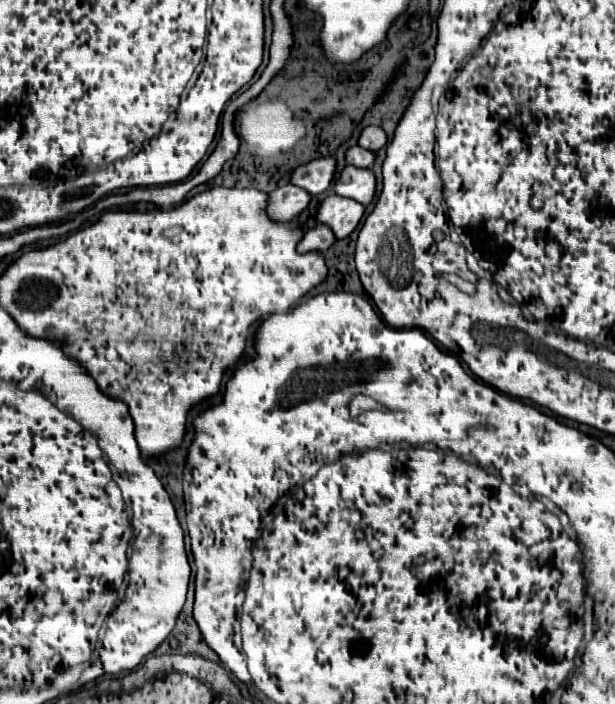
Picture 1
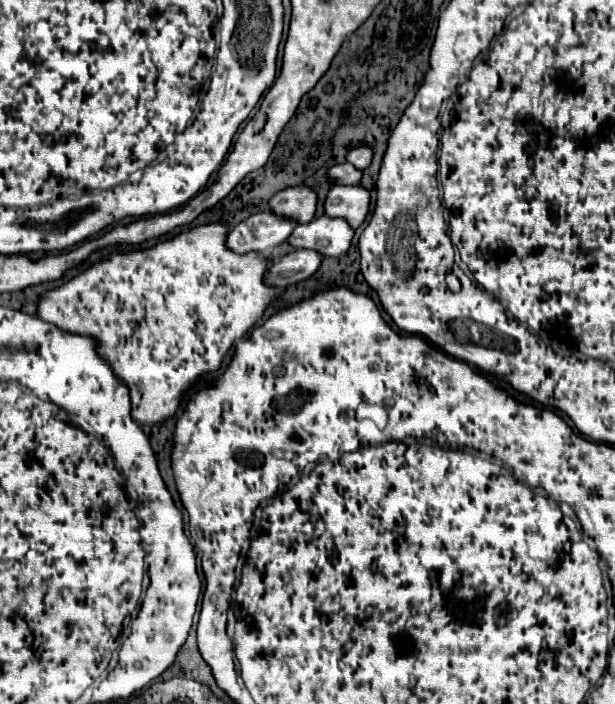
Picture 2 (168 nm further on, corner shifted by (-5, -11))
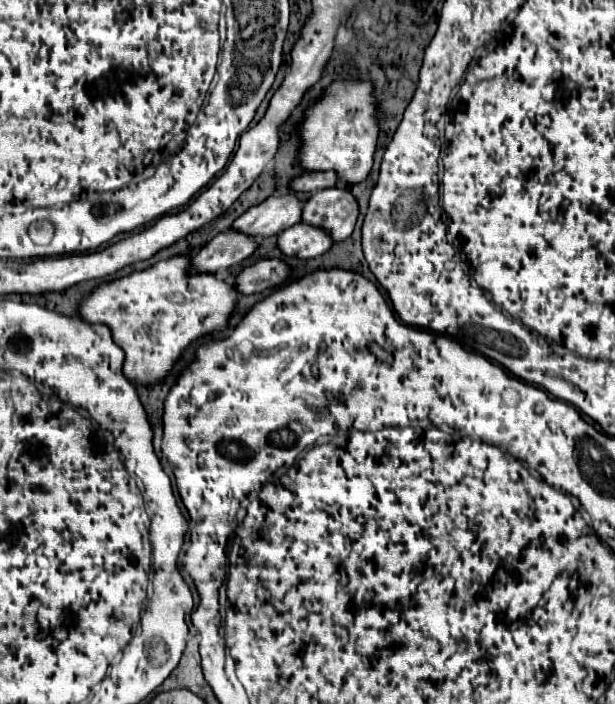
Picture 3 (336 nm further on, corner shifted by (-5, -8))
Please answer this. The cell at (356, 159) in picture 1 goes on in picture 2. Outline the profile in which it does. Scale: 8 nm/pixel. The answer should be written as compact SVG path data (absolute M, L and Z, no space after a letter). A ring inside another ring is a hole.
M350 162L332 166L328 170L328 176L336 182L336 184L360 184L362 180L362 172L358 168L354 168Z

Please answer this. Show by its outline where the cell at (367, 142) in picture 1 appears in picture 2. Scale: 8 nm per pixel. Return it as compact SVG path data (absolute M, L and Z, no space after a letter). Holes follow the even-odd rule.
M362 144L358 147L352 148L350 152L348 152L346 160L352 162L358 170L366 170L366 168L370 166L370 162L372 162L372 154L374 154L372 148Z

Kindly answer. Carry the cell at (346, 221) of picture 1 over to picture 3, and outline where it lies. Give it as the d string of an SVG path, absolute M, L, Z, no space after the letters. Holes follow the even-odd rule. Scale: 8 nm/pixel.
M296 223L294 227L282 231L278 237L280 251L288 257L298 257L298 259L318 257L326 253L332 247L332 243L334 241L326 231L314 229L306 223Z

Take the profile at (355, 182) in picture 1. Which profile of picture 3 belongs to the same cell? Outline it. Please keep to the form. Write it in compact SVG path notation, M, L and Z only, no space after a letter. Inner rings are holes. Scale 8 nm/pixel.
M324 189L314 193L304 209L302 223L326 229L332 235L332 241L344 241L354 231L358 217L358 203L350 191L344 189Z

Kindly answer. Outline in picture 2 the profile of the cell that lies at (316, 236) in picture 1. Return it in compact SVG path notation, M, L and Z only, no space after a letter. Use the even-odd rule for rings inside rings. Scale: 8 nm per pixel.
M294 250L292 254L286 254L284 258L272 264L272 268L266 274L266 284L286 288L312 276L320 268L320 264L322 254L314 250Z

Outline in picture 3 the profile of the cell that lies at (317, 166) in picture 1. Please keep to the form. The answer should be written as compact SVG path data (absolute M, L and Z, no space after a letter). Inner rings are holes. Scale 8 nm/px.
M294 193L272 195L264 203L250 207L246 213L242 213L232 223L232 229L242 231L252 239L272 237L296 225L300 219L302 219L302 203L296 199Z

